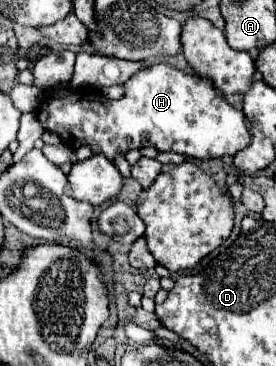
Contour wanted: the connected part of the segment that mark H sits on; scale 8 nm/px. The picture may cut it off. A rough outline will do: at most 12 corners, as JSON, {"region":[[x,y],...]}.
{"region":[[136,72],[120,100],[40,106],[68,148],[114,160],[154,146],[202,160],[250,144],[208,78]]}

